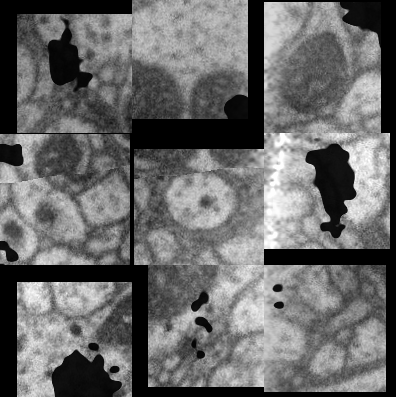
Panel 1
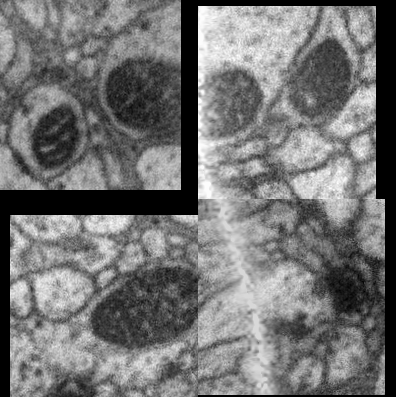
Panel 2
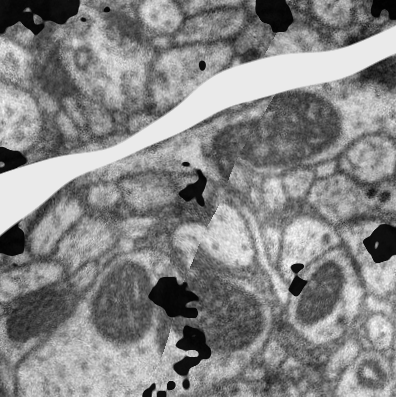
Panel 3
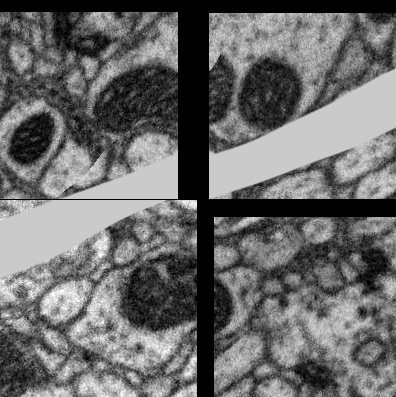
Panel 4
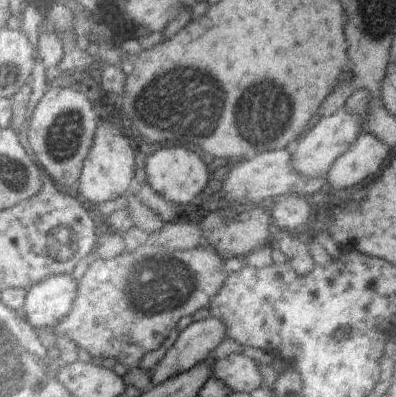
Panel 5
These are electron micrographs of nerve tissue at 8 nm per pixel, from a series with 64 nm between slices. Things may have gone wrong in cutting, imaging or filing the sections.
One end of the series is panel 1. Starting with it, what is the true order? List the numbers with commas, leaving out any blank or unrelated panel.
1, 2, 3, 4, 5

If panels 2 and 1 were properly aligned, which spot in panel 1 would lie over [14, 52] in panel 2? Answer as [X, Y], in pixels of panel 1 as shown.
[34, 79]

